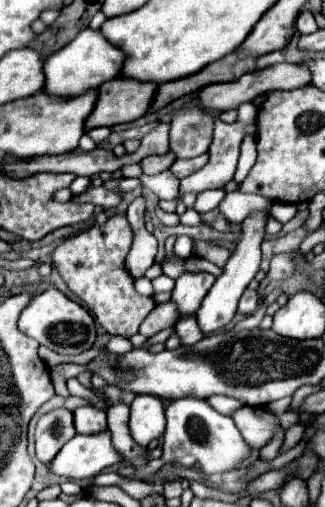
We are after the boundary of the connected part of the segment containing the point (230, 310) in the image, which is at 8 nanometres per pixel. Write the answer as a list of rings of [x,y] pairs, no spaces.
[[[254,212],[250,214],[244,222],[242,222],[242,238],[236,244],[236,250],[232,252],[230,260],[224,266],[224,272],[216,278],[214,286],[210,288],[210,292],[206,294],[202,306],[198,308],[196,316],[198,316],[198,326],[204,334],[210,334],[212,330],[222,330],[226,324],[232,322],[236,308],[238,308],[238,300],[242,296],[242,292],[248,288],[248,284],[254,280],[256,272],[260,270],[260,244],[262,244],[262,236],[264,232],[264,224],[266,224],[268,214],[266,212]]]

